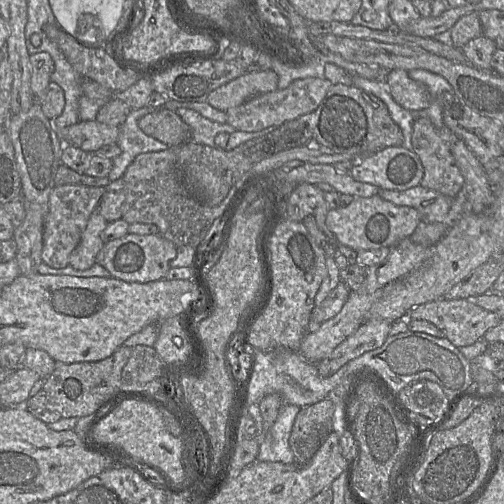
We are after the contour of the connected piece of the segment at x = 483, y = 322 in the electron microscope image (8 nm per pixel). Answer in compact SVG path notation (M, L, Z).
M440 298L414 307L405 317L407 319L426 320L433 323L444 333L445 338L457 348L475 344L484 337L484 334L489 329L496 327L501 322L497 314L482 309L472 299L450 300Z

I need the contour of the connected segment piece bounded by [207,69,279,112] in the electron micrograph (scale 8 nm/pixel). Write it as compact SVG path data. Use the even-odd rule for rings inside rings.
M272 69L246 72L213 90L207 98L212 107L226 112L250 98L278 89L279 76Z

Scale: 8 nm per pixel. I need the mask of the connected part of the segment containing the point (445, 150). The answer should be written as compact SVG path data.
M418 117L413 123L412 151L418 156L424 169L420 185L453 199L462 196L464 188L464 178L451 153L452 144L457 139L459 138L445 125L436 128L427 117Z

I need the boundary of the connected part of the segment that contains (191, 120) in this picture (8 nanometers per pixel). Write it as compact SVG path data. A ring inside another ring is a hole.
M179 108L176 113L190 127L190 140L198 144L215 147L215 137L221 132L231 134L236 129L228 123L218 123L203 117L189 108Z

